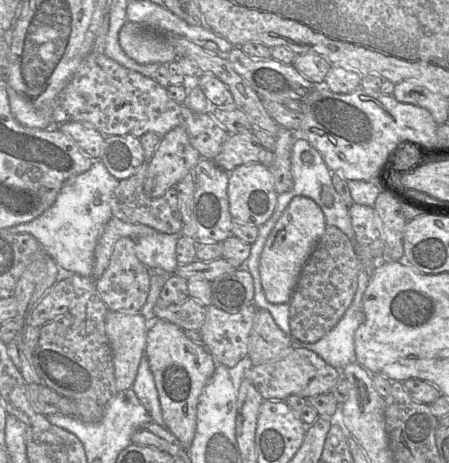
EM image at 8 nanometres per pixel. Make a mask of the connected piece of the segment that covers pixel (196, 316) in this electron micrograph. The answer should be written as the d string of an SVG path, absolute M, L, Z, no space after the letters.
M188 297L182 304L172 304L167 307L155 305L154 315L158 319L178 325L181 329L200 330L206 317L206 307Z

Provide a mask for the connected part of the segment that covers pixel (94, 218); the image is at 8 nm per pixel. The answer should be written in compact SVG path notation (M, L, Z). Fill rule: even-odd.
M95 160L88 171L72 177L64 183L54 204L43 214L30 222L5 229L7 229L9 233L28 233L33 235L38 240L43 250L54 259L61 271L92 277L95 248L105 225L113 217L110 202L119 182L119 180L114 178L107 171L102 161Z

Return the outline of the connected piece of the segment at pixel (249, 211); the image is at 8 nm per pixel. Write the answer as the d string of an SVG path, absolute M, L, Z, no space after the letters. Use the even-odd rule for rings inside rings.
M253 162L236 167L229 175L232 218L247 225L263 225L273 214L278 200L270 169Z

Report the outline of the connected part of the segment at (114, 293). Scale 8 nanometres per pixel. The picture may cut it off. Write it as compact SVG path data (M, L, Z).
M122 237L113 246L109 264L96 281L95 289L109 311L125 314L139 313L147 300L150 275L151 270L142 264L136 256L134 240L130 237Z

